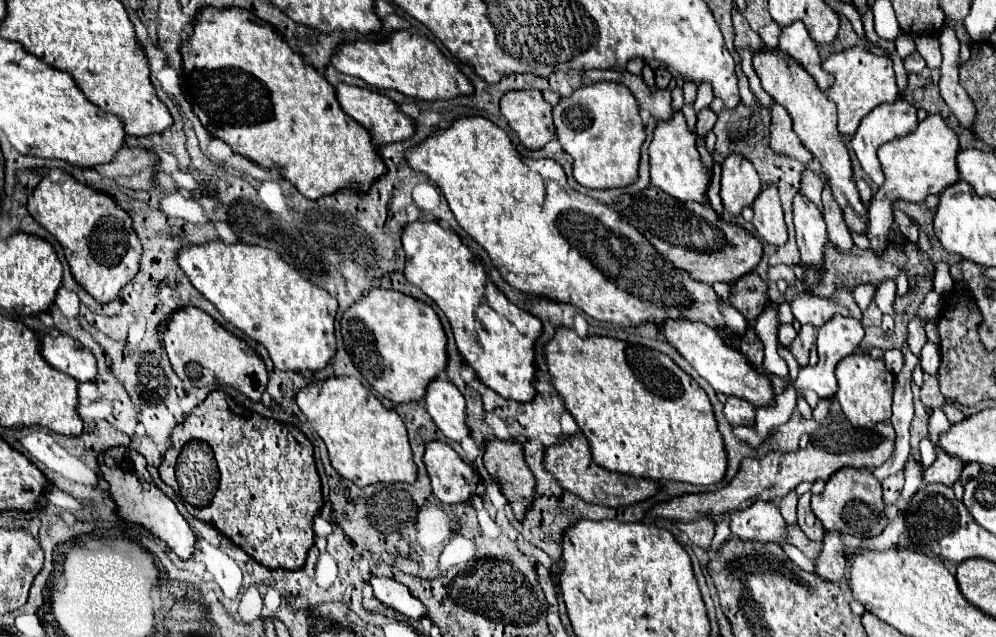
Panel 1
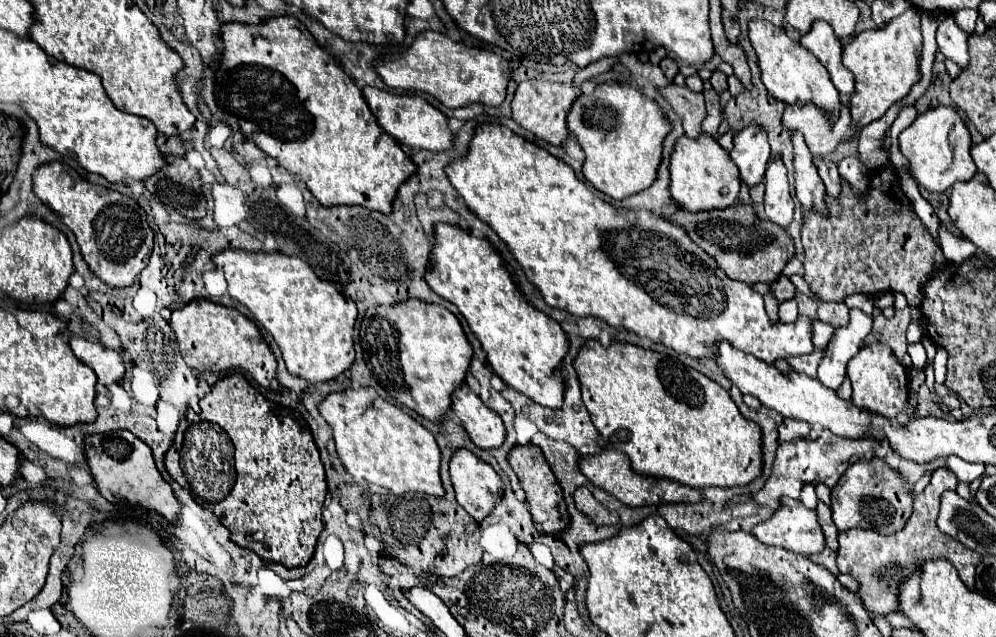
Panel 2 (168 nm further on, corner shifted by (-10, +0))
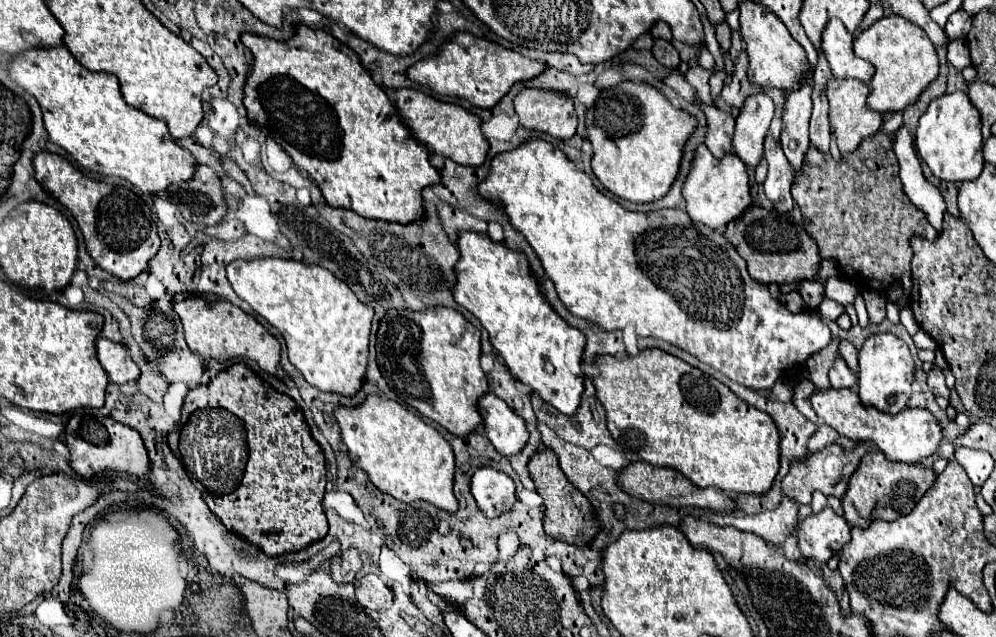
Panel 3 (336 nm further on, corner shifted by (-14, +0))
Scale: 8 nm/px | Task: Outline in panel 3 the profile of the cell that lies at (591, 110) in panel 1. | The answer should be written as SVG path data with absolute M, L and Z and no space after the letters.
M622 81L616 87L602 89L586 113L588 139L594 147L592 171L616 197L632 203L658 201L670 191L680 169L684 145L696 127L698 121L690 113L674 109L648 83Z

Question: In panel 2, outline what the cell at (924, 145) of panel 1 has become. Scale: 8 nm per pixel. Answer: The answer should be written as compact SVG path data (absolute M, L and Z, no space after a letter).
M936 107L920 113L918 119L900 133L900 153L908 159L908 171L914 181L930 191L944 193L956 181L970 181L976 175L976 165L970 157L970 133L954 107Z

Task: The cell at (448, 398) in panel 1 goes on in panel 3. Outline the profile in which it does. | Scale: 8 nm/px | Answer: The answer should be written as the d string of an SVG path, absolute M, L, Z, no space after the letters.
M494 393L484 395L478 401L478 409L484 419L484 433L498 449L498 453L504 457L518 455L530 437L524 419Z

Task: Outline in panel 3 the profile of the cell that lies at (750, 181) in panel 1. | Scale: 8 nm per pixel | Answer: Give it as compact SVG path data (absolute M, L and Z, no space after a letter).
M766 93L750 95L736 119L734 131L734 153L748 165L756 167L764 155L764 137L774 117L774 103Z

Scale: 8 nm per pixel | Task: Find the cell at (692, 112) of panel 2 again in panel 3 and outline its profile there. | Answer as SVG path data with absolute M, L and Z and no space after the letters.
M700 103L700 109L706 113L708 133L706 133L706 147L712 151L714 157L724 157L732 153L732 135L734 135L734 117L730 113L720 111L718 107L710 107Z

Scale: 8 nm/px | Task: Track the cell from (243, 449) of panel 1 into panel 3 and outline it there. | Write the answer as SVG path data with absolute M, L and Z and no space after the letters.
M234 363L232 367L220 371L208 385L200 385L190 389L184 401L182 417L184 421L196 409L204 407L224 407L246 423L248 433L248 463L244 469L244 477L240 485L222 497L204 497L212 513L226 525L226 529L242 535L256 547L260 547L266 555L276 557L286 551L302 551L310 543L322 539L328 533L328 521L322 509L324 487L326 487L326 461L320 445L310 435L310 427L304 419L302 409L284 393L278 393L270 383L258 377L248 365Z

